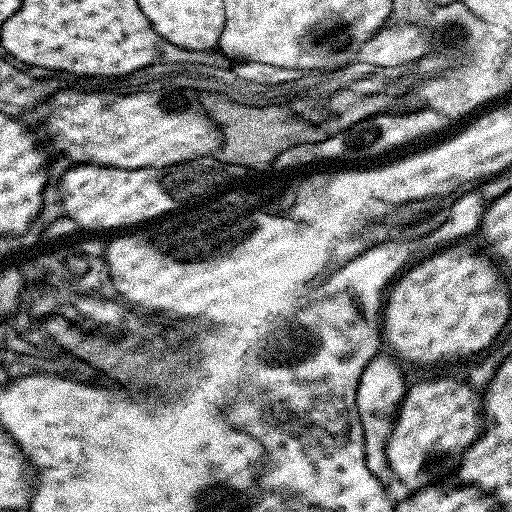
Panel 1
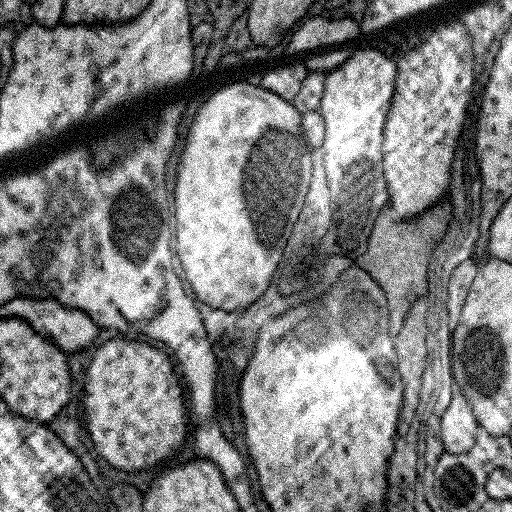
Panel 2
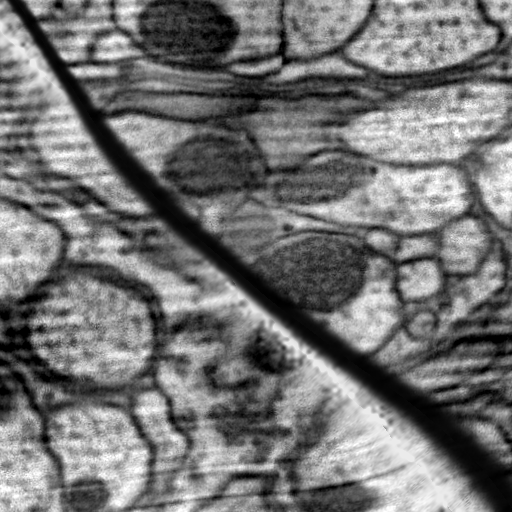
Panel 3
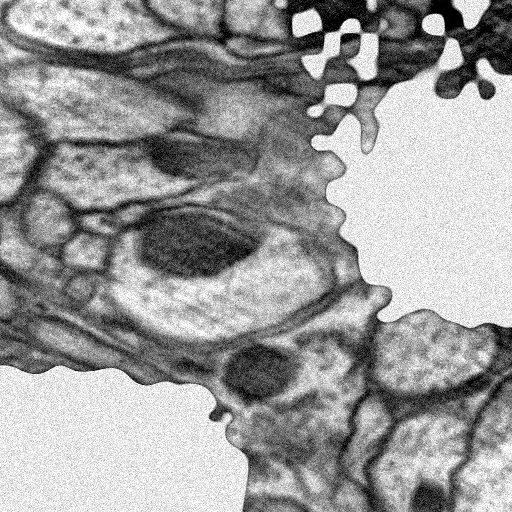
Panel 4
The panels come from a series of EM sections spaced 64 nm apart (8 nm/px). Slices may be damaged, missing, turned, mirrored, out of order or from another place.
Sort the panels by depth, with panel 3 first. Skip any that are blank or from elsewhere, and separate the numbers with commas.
3, 4, 2, 1

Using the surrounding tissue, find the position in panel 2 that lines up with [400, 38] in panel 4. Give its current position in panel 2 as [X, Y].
[440, 431]

